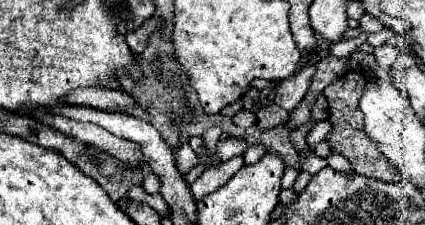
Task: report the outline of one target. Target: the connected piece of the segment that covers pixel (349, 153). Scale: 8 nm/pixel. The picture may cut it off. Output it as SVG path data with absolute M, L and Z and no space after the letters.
M348 70L336 82L332 82L330 86L324 88L324 94L330 102L328 122L332 124L332 130L328 132L326 142L328 142L332 152L342 154L354 166L356 174L376 178L376 180L382 180L382 182L400 182L398 174L394 174L394 170L390 170L390 164L386 162L386 158L382 158L382 154L378 154L378 148L374 146L374 142L370 142L366 138L366 134L362 134L362 112L358 108L358 102L360 102L360 96L366 90L366 84L368 84L368 80L362 72Z

